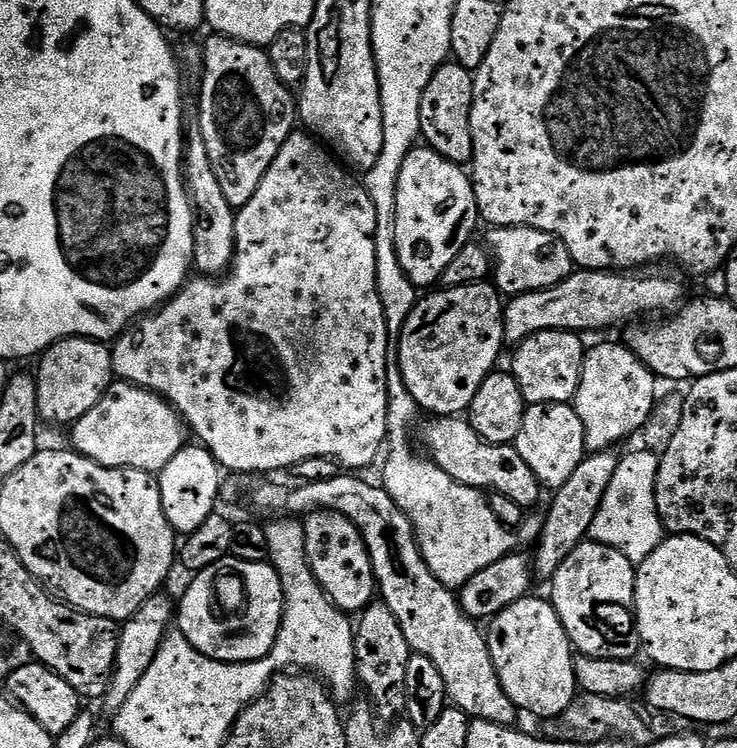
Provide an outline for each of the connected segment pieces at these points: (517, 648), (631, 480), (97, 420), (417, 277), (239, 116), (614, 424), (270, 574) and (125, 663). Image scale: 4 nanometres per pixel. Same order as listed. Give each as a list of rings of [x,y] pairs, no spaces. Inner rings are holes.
[[[529,594],[524,599],[514,602],[514,606],[506,606],[506,610],[492,617],[487,625],[486,635],[490,658],[502,682],[504,693],[516,703],[521,713],[529,712],[532,716],[547,718],[562,714],[570,706],[572,700],[578,695],[574,674],[574,649],[572,640],[566,634],[558,614],[547,599],[539,600],[536,594]]]
[[[639,450],[640,452],[632,452],[629,456],[626,454],[620,456],[620,465],[614,470],[614,478],[610,478],[610,486],[606,486],[606,494],[604,495],[604,501],[602,506],[598,506],[598,514],[594,514],[594,522],[590,526],[588,531],[589,537],[595,543],[605,544],[610,546],[614,550],[618,550],[625,556],[625,558],[633,564],[633,566],[639,566],[646,558],[650,558],[650,554],[654,554],[654,550],[658,550],[658,546],[666,538],[666,529],[664,523],[660,521],[660,515],[658,514],[658,506],[656,505],[656,475],[660,469],[660,456],[657,453],[649,452],[647,450]]]
[[[114,382],[106,390],[106,394],[80,421],[71,425],[72,432],[71,447],[80,452],[86,458],[98,462],[107,468],[133,468],[158,474],[178,454],[186,447],[190,440],[190,432],[181,418],[179,412],[168,403],[164,397],[149,388],[140,388],[137,384],[127,382]]]
[[[413,148],[406,162],[402,162],[402,174],[398,174],[394,242],[398,246],[398,262],[402,262],[402,270],[406,270],[417,289],[428,290],[443,281],[446,266],[475,237],[472,235],[479,220],[471,175],[433,148]]]
[[[219,34],[209,37],[202,44],[204,81],[200,84],[198,135],[204,140],[206,154],[210,154],[210,166],[214,166],[226,202],[239,210],[254,198],[254,190],[262,186],[278,150],[297,127],[298,100],[293,89],[278,78],[263,47]]]
[[[623,343],[596,344],[584,354],[584,369],[576,391],[574,407],[584,423],[585,449],[589,453],[615,449],[619,440],[632,436],[643,429],[656,405],[657,377]]]
[[[229,554],[195,573],[180,598],[178,630],[194,650],[227,664],[245,664],[270,654],[284,617],[282,582],[271,563],[242,562]]]
[[[157,594],[150,597],[130,619],[123,621],[110,686],[106,695],[102,697],[102,705],[104,704],[108,714],[117,712],[126,702],[126,698],[130,698],[130,694],[134,694],[134,686],[138,686],[138,682],[142,682],[142,674],[146,674],[146,670],[150,670],[150,662],[154,662],[154,658],[158,654],[160,644],[169,631],[168,623],[171,620],[173,623],[173,597],[168,594]]]

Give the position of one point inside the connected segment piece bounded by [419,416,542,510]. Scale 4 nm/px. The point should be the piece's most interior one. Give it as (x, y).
(452, 444)

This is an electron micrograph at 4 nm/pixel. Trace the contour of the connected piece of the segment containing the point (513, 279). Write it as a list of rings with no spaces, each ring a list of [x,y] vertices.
[[[492,228],[489,233],[486,244],[494,261],[494,284],[505,297],[552,288],[574,271],[572,256],[566,246],[549,232],[533,228]]]

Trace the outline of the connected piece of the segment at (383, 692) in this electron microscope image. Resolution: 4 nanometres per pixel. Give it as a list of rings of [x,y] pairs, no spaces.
[[[373,602],[359,613],[358,623],[355,625],[356,633],[356,675],[359,683],[368,691],[367,699],[374,705],[374,712],[381,721],[395,721],[396,715],[405,711],[405,686],[406,686],[406,666],[408,665],[408,657],[410,649],[406,642],[406,634],[402,634],[402,626],[398,622],[398,618],[394,618],[394,614],[383,602]]]

